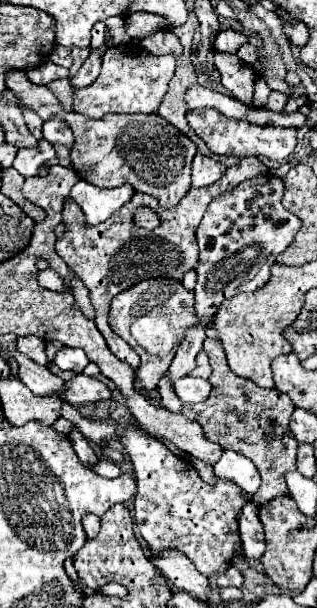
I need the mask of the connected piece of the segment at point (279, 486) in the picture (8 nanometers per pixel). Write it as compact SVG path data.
M206 338L202 350L208 354L212 366L212 394L202 404L182 404L182 414L188 420L196 420L212 442L218 442L224 450L234 450L256 464L262 476L262 484L258 492L252 496L256 504L266 504L276 496L286 496L288 486L284 474L296 470L298 450L298 442L294 440L288 426L290 416L294 412L290 396L276 388L260 388L254 382L236 376L226 364L226 354L220 340Z

